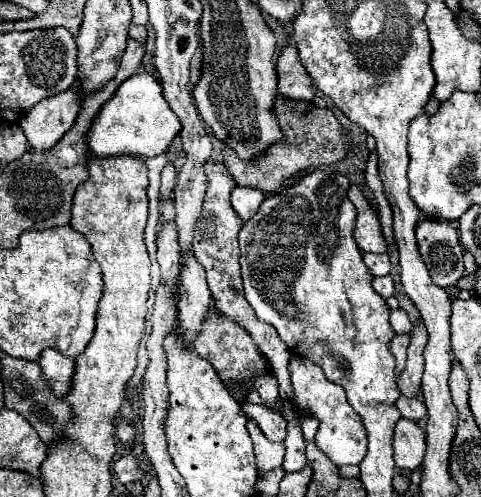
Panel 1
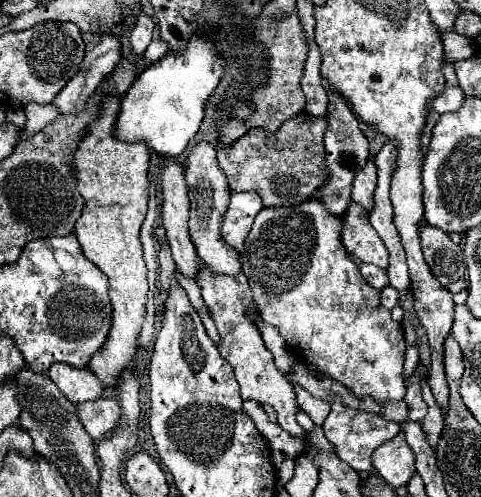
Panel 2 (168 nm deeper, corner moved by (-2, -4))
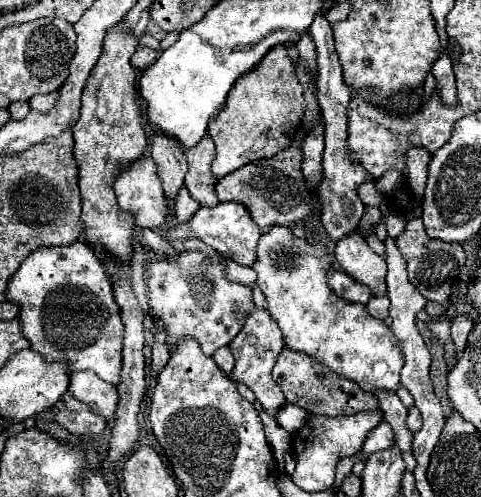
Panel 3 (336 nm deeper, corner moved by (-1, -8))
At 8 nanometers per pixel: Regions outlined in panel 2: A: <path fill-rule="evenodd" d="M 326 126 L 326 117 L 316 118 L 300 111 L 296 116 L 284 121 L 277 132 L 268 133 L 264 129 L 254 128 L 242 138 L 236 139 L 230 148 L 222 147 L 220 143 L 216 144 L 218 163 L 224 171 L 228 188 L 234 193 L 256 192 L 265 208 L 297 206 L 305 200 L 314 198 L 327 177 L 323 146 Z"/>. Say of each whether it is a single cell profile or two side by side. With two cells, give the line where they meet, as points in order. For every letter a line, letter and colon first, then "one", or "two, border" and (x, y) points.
A: one

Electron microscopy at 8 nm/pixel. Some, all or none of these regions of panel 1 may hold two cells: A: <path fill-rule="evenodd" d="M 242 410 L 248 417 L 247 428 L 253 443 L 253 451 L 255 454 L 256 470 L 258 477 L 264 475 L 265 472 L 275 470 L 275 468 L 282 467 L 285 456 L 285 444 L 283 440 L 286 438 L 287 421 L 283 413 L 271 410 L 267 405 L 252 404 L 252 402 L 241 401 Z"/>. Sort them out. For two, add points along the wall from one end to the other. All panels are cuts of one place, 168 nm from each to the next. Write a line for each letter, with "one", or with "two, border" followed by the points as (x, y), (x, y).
A: two, border (248, 419), (250, 417), (272, 441), (282, 443)

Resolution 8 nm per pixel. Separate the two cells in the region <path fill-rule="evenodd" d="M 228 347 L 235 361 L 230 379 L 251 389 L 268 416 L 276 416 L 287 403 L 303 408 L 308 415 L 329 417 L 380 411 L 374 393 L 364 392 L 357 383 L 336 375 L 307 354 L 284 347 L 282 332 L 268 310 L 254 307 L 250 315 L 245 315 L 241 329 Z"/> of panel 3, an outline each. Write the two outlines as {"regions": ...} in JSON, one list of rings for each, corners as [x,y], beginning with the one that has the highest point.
{"regions":[[[[254,307],[250,315],[245,315],[241,329],[228,347],[235,361],[230,379],[233,383],[242,384],[247,389],[251,389],[257,402],[263,406],[263,411],[267,412],[268,416],[276,416],[277,411],[282,410],[288,403],[283,390],[272,376],[276,360],[284,347],[284,340],[279,326],[271,320],[269,311]]],[[[283,347],[272,370],[273,380],[283,390],[287,402],[303,408],[308,415],[350,416],[359,412],[380,411],[379,400],[372,392],[364,392],[357,383],[338,376],[307,354]]]]}

